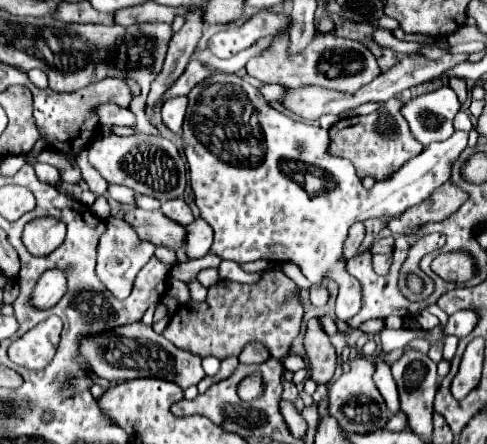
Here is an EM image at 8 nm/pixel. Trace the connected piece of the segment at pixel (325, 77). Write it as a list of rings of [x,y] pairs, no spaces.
[[[332,33],[314,35],[312,43],[304,51],[294,53],[294,55],[280,53],[280,51],[276,51],[278,47],[288,47],[288,35],[276,37],[264,53],[252,57],[246,63],[248,75],[256,77],[264,83],[282,85],[286,89],[318,85],[318,87],[344,91],[344,93],[356,93],[360,87],[368,85],[372,79],[376,79],[380,75],[380,67],[364,43],[344,39],[344,37],[338,37]]]

